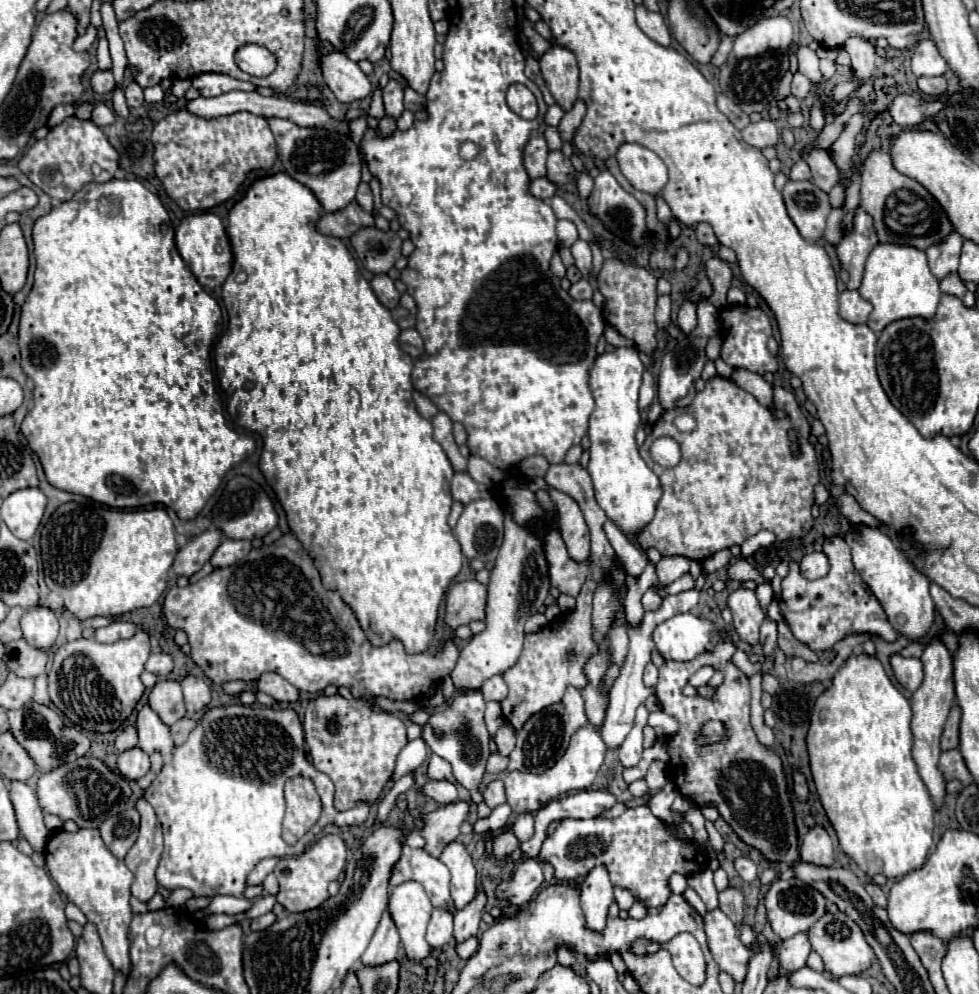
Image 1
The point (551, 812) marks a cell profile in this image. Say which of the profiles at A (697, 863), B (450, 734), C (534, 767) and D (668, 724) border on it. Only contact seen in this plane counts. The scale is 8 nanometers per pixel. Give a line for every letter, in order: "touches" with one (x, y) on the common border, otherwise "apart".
A: touches (580, 819)
B: apart
C: apart
D: apart

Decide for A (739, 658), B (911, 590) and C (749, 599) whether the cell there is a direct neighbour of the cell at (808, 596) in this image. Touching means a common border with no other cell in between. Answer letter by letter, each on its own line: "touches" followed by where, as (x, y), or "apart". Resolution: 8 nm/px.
A: apart
B: touches (869, 587)
C: apart

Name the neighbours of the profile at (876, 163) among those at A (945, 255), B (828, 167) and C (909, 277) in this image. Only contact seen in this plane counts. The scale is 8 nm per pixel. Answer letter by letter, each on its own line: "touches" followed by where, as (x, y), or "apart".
A: touches (939, 241)
B: apart
C: touches (903, 244)

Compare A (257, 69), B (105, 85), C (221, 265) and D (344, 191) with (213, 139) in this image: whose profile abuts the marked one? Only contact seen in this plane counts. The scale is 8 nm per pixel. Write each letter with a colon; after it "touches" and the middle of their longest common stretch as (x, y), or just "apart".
A: apart
B: apart
C: touches (197, 211)
D: touches (273, 136)

